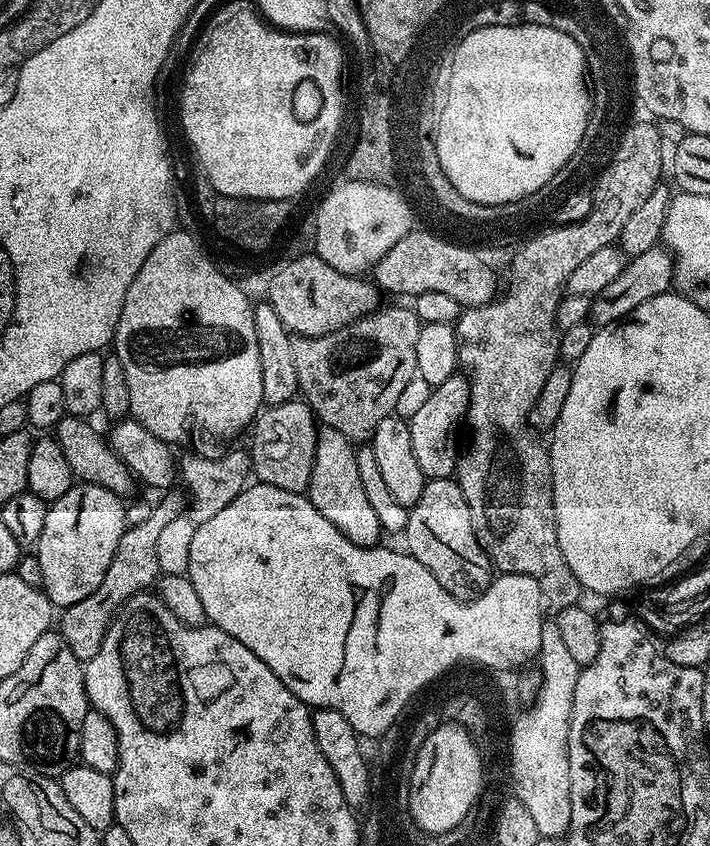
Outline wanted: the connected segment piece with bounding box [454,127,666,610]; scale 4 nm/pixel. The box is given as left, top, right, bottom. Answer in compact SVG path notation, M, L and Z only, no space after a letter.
M637 127L632 128L627 136L624 146L620 148L619 162L614 170L614 186L610 190L610 198L602 206L602 214L594 214L588 223L564 225L563 231L552 232L543 239L530 240L527 251L511 257L511 267L506 272L508 289L505 292L503 289L502 295L488 304L464 308L454 325L460 342L459 367L466 373L470 384L466 428L472 431L472 445L463 449L456 465L455 479L470 506L476 537L492 561L493 569L534 578L544 593L545 601L551 607L553 604L556 610L577 603L581 599L582 589L570 566L566 566L566 558L562 558L562 546L558 546L558 526L554 522L552 497L552 454L545 437L543 440L536 433L533 413L536 412L542 388L546 386L546 378L550 378L558 366L562 329L556 322L556 311L562 299L562 289L578 266L596 250L619 241L626 222L630 222L630 216L661 183L660 171L666 168L662 132L653 132L650 127Z

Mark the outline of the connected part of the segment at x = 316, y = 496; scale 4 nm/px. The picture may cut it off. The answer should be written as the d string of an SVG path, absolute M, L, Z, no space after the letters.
M327 426L321 427L316 433L316 453L314 454L314 470L310 474L310 486L306 493L308 501L342 534L346 534L357 544L376 546L381 543L382 529L378 522L378 514L370 506L366 498L366 489L358 474L356 448L353 441L342 434L342 430L334 430Z

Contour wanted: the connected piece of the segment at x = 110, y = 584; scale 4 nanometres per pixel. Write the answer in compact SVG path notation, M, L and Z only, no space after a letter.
M168 490L164 496L148 512L145 520L137 524L129 523L125 527L122 539L118 541L118 550L114 550L114 558L106 569L106 578L98 585L94 594L82 598L82 602L74 602L74 606L63 609L58 616L58 634L74 650L81 662L87 662L98 654L102 646L102 638L106 630L116 619L120 608L130 597L139 592L147 592L159 581L162 573L158 566L158 538L166 527L166 522L174 522L174 518L185 515L186 496L177 490Z

